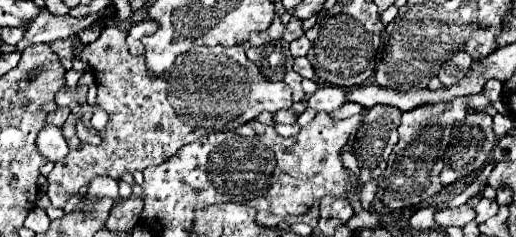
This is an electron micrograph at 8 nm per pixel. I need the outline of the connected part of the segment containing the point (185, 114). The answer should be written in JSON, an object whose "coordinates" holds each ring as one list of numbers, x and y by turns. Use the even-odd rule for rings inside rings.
{"coordinates":[[106,25,100,37,80,53,80,59,90,65,96,77,96,105,110,115,110,121,104,133,100,133,102,143,92,147,82,143,74,131,74,121,78,117,82,117,84,123,90,121,92,107,84,103,68,115,62,131,70,151,62,161,54,163,48,175,48,197,54,207,64,207,66,201,96,175,118,179,122,173,144,171,150,165,164,163,180,147,198,137,214,131,232,131,264,111,276,113,280,109,290,109,294,103,292,89,284,81,274,83,264,79,264,75,252,67,252,61,248,61,240,45,192,47,190,53,178,55,164,75,152,79,144,57,130,55,124,37,124,29],[198,99,206,99,200,109]]}

